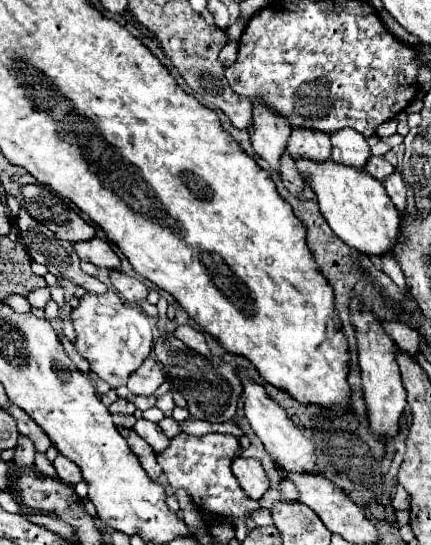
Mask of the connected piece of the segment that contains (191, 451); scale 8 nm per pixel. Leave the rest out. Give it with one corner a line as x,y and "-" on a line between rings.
177,434
169,448
163,450
163,454
157,456
157,462
161,464
169,486
185,488
191,500
205,512
221,518
247,518
253,510
259,510
261,504
257,500
247,498
243,494
243,488
239,486
237,478
231,472
231,462
237,456
239,442
235,436
229,434
205,434
205,436
189,436
189,434

